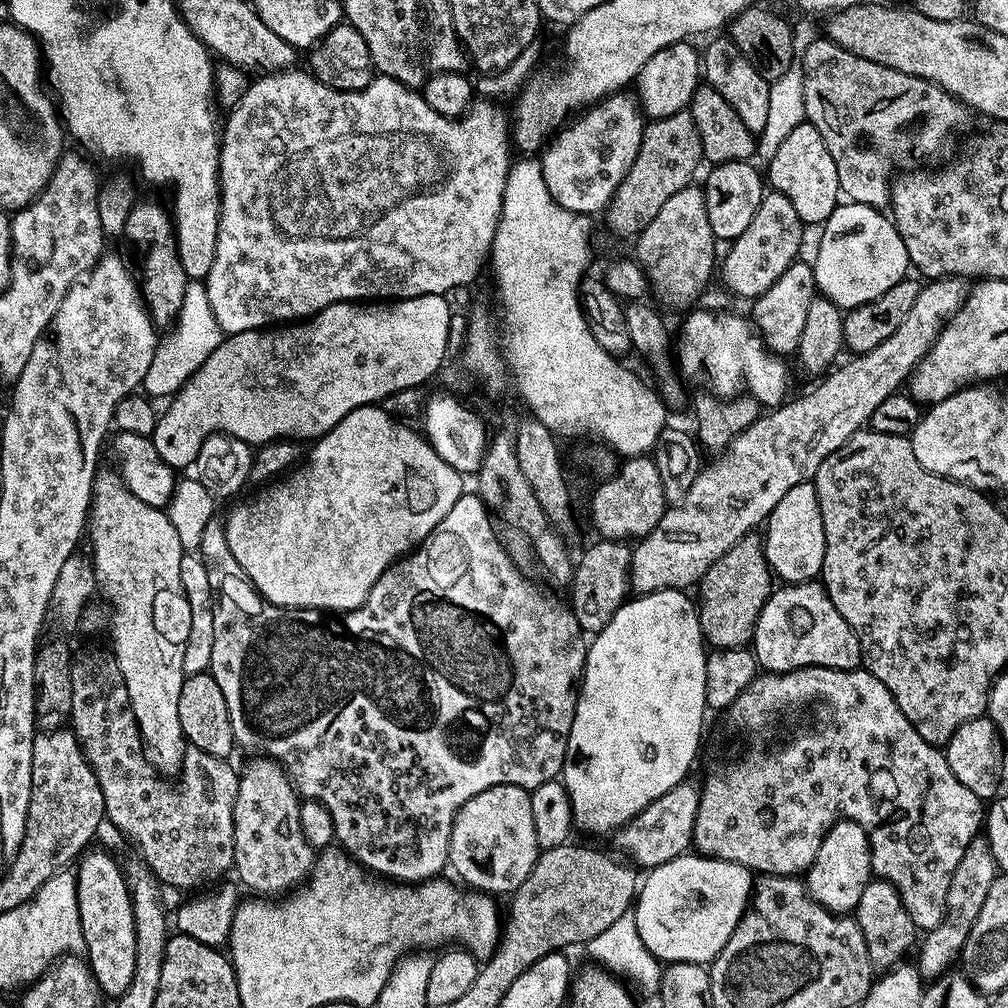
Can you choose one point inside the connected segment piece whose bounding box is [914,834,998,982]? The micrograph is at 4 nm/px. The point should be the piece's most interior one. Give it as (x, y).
(977, 871)

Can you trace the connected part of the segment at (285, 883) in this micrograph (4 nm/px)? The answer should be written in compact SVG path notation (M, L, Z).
M252 758L248 765L245 766L244 772L239 773L240 781L238 782L238 794L234 798L234 858L232 859L234 865L235 875L240 875L239 883L245 888L248 887L249 893L255 894L260 898L276 898L281 894L288 894L293 891L301 882L307 881L313 867L314 867L314 850L306 842L306 838L302 834L302 822L300 821L300 806L302 803L301 797L296 791L296 787L292 785L291 778L288 777L287 772L284 771L283 764L278 764L274 760L267 758Z

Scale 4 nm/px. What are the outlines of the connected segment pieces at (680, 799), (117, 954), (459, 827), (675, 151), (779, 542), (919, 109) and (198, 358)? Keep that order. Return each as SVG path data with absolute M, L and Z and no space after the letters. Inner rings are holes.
M691 782L668 789L666 794L662 794L660 798L654 798L654 802L646 806L646 810L639 812L629 824L615 833L614 839L617 846L621 848L619 851L633 865L641 869L644 867L644 870L657 868L674 858L685 855L692 848L692 835L699 801L700 788L692 785Z
M85 851L74 868L83 951L88 952L86 963L101 993L105 997L118 998L126 994L126 989L134 979L136 931L132 896L128 893L125 869L116 865L110 853L92 851Z
M503 784L474 794L470 802L460 807L450 832L448 863L451 871L456 871L469 889L480 894L511 894L526 882L526 874L534 870L534 862L542 851L534 830L531 797L527 788Z
M685 110L645 123L638 154L606 209L609 230L616 236L639 236L646 226L650 226L658 210L662 210L670 194L678 194L678 190L693 183L692 175L699 164L702 164L700 139L691 112Z
M809 482L794 486L783 496L782 502L774 506L762 528L765 560L771 568L773 577L779 578L784 584L803 584L812 582L823 573L824 551L826 550L826 534L822 526L822 510L818 506L818 494L815 483Z
M827 38L803 45L799 71L804 74L804 114L816 127L834 158L841 193L851 203L887 209L892 167L899 156L920 151L932 156L940 144L968 124L970 109L934 82L890 70L852 54ZM804 56L804 61L803 60ZM801 63L801 64L800 64ZM865 140L868 144L860 144Z
M190 282L186 286L182 310L178 310L176 319L167 332L168 337L165 340L163 337L157 343L154 362L150 362L150 370L146 370L146 378L142 385L143 391L152 398L175 396L181 386L195 374L200 363L224 341L226 335L214 318L214 310L210 310L210 302L207 298L202 298L201 285L196 282Z

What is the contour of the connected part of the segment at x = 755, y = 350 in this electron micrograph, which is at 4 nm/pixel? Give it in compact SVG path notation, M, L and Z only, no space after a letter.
M691 312L684 320L676 348L674 344L674 356L683 375L684 372L688 376L704 372L707 387L721 398L735 397L748 387L747 395L762 406L784 403L789 395L788 368L777 353L769 352L764 339L747 319L744 321L732 312Z

